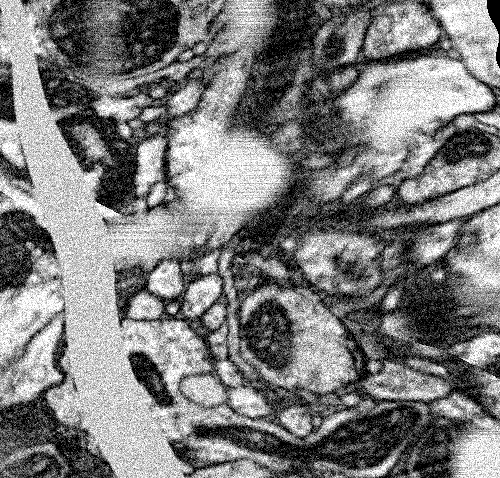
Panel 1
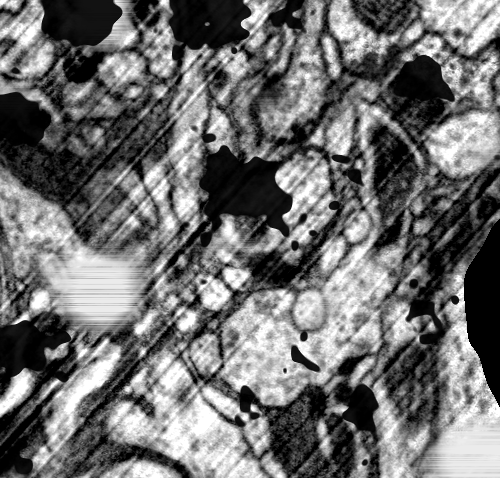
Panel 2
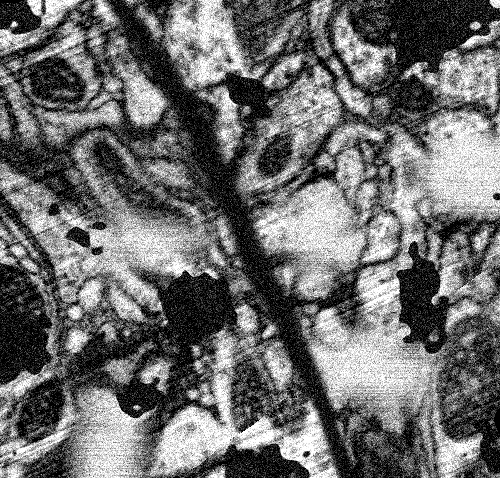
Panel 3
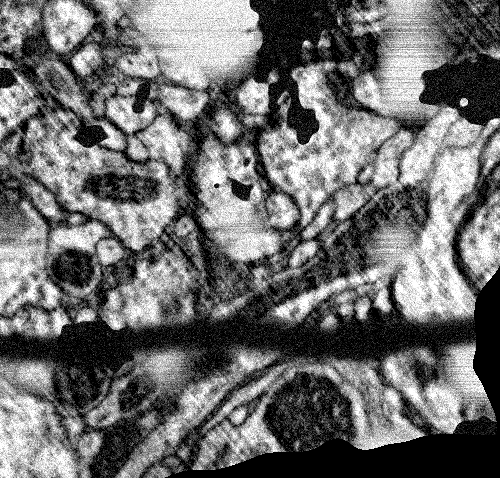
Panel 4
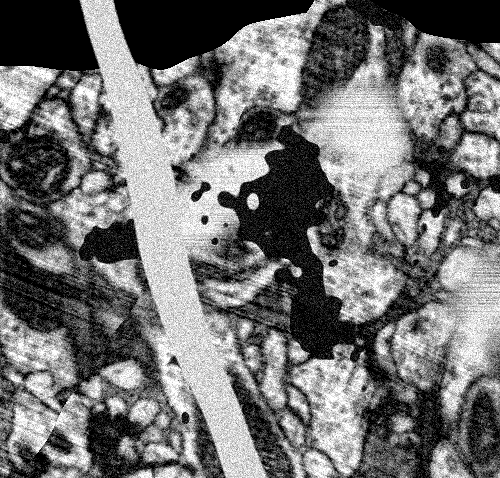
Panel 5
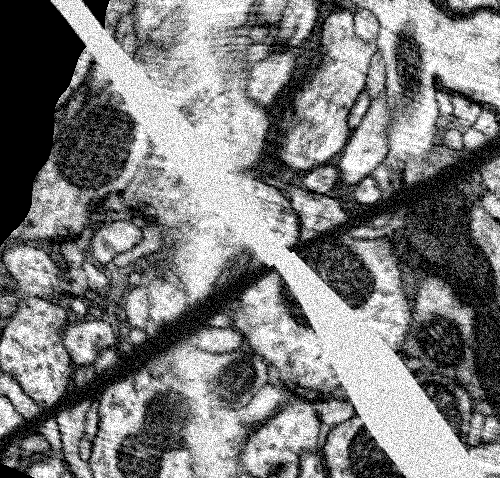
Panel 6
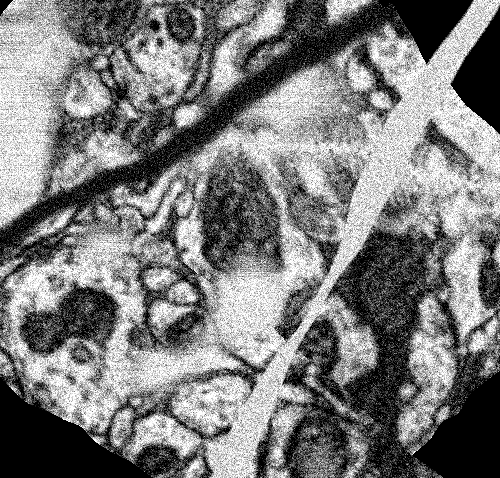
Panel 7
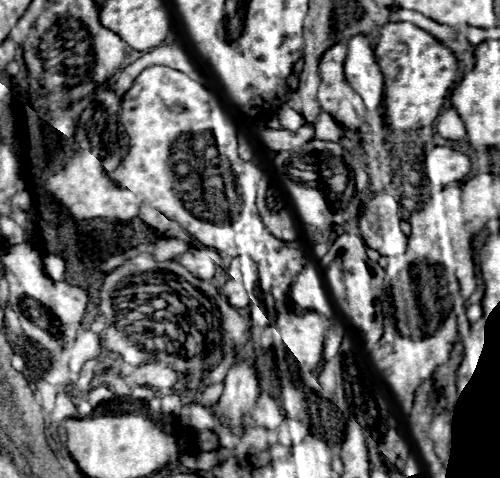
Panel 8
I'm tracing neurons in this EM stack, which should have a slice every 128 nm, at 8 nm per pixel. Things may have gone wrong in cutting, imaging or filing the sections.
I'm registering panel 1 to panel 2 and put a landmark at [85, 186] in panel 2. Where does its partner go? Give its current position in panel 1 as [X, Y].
[261, 129]

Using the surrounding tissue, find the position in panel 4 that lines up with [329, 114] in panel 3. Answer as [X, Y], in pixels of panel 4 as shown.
[64, 136]

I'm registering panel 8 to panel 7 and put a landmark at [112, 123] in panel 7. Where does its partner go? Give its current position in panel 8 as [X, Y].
[346, 213]

